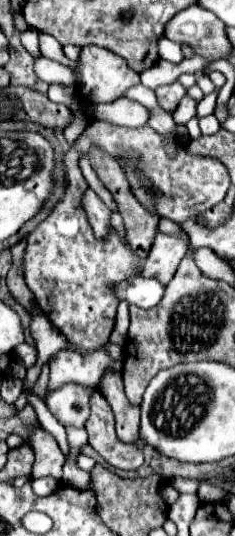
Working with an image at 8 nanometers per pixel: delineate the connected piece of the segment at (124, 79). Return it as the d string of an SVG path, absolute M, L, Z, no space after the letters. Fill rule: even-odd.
M89 45L81 49L77 75L81 79L79 95L81 99L87 99L89 103L115 101L119 97L124 97L129 88L140 83L139 74L129 68L125 59L97 45Z

